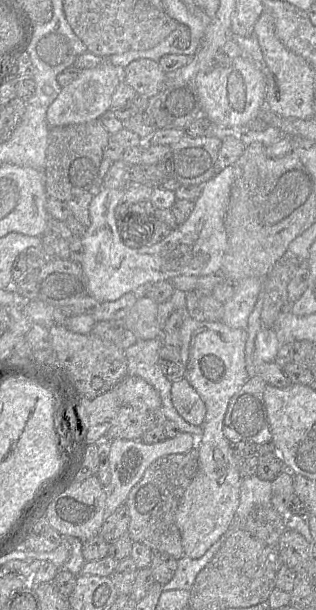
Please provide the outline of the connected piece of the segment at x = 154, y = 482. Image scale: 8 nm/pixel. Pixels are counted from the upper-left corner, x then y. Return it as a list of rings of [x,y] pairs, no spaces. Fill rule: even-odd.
[[[197,446],[185,453],[169,454],[152,462],[141,480],[130,490],[125,502],[130,522],[127,536],[153,552],[164,552],[175,558],[184,556],[182,539],[176,524],[175,514],[181,497],[198,469]]]

